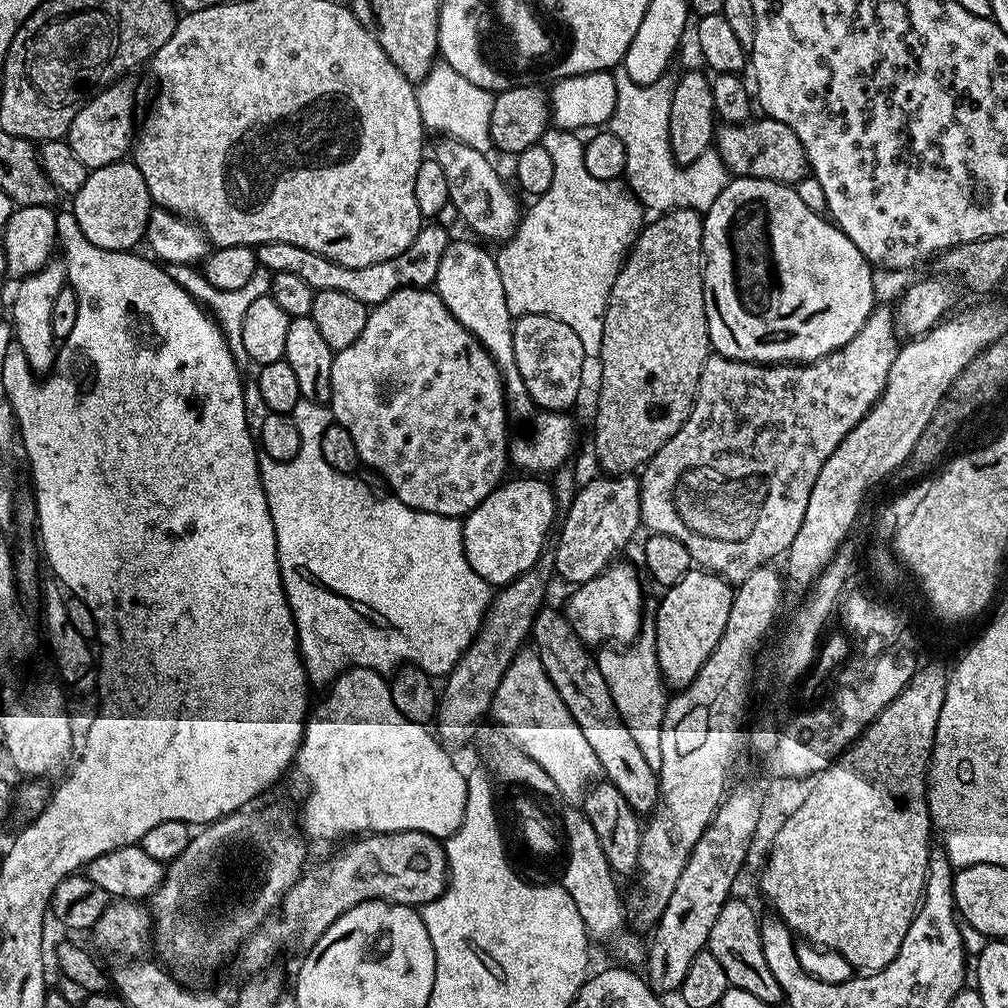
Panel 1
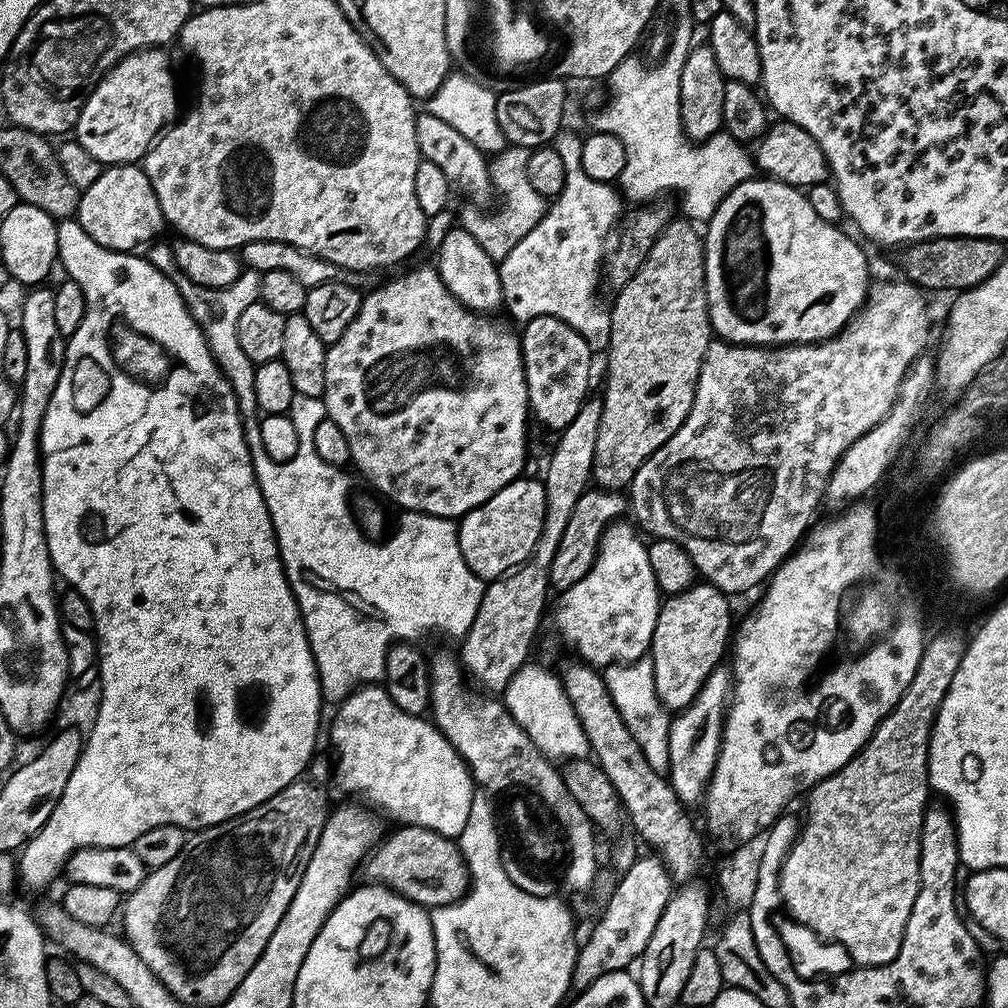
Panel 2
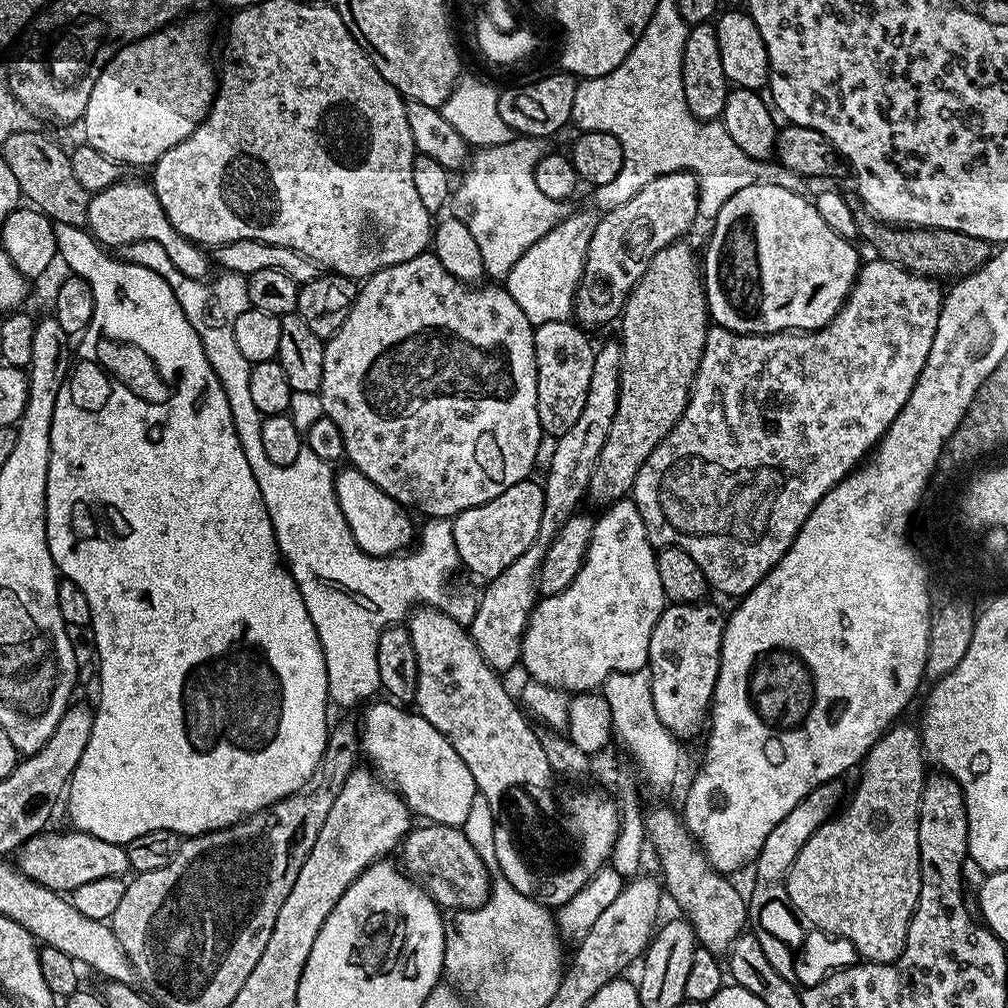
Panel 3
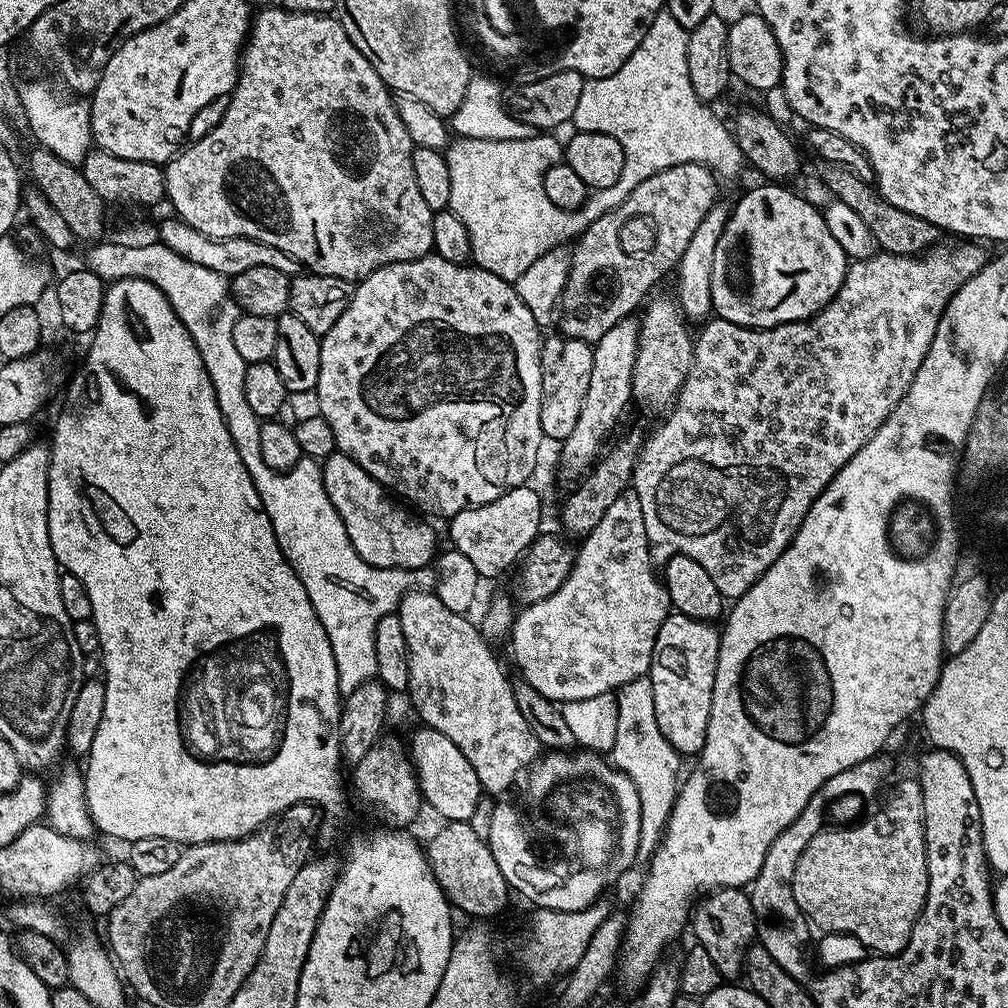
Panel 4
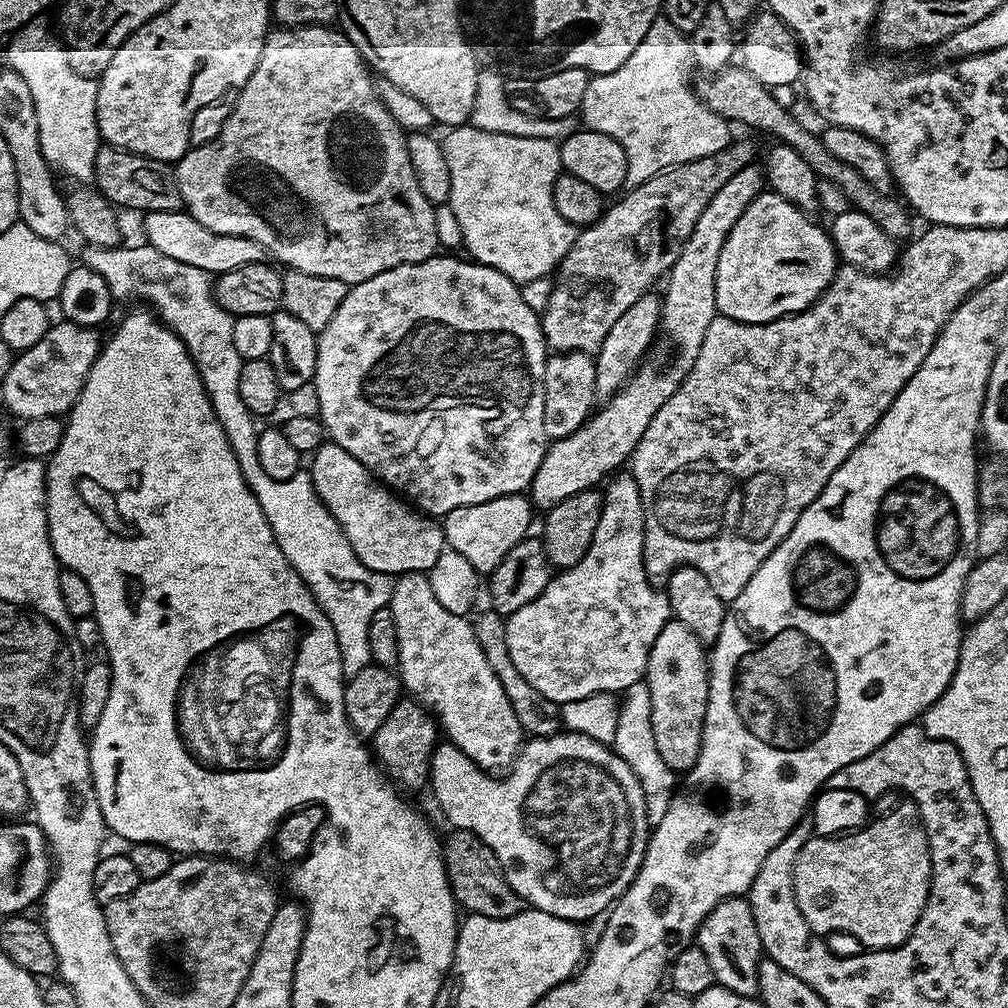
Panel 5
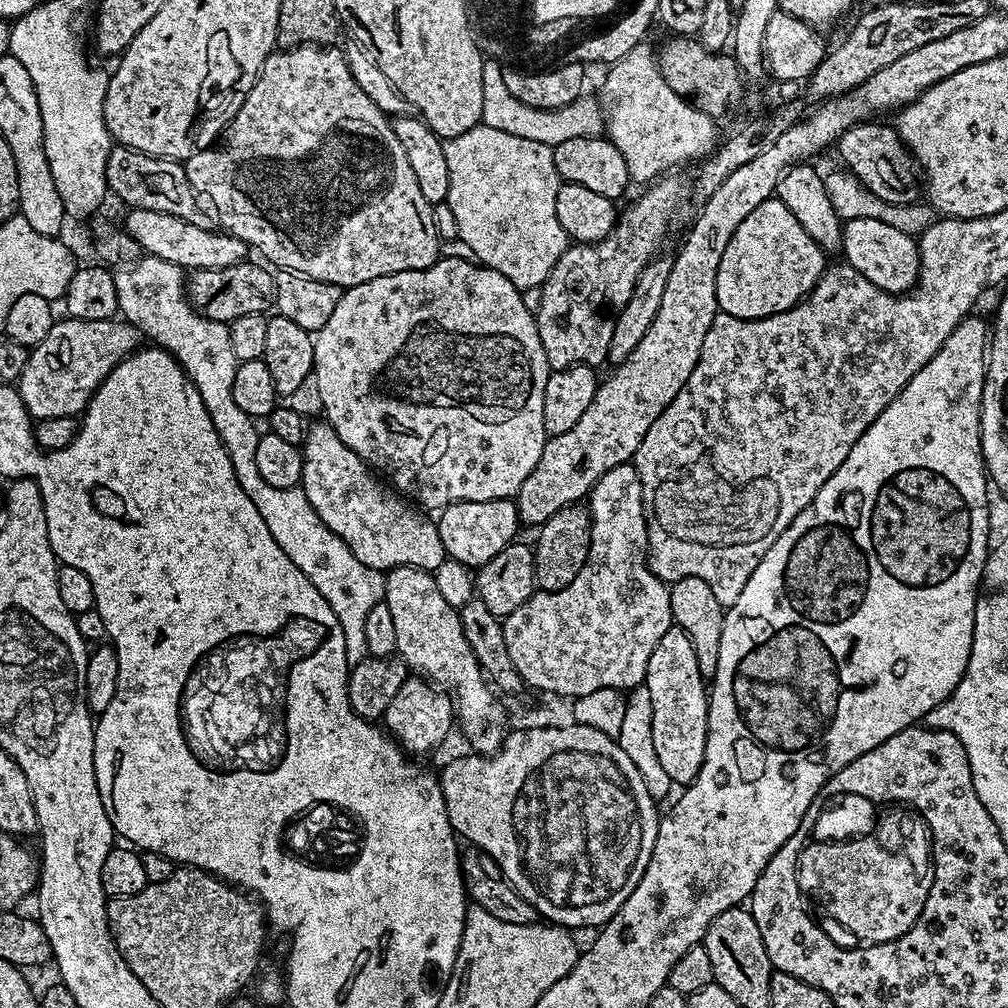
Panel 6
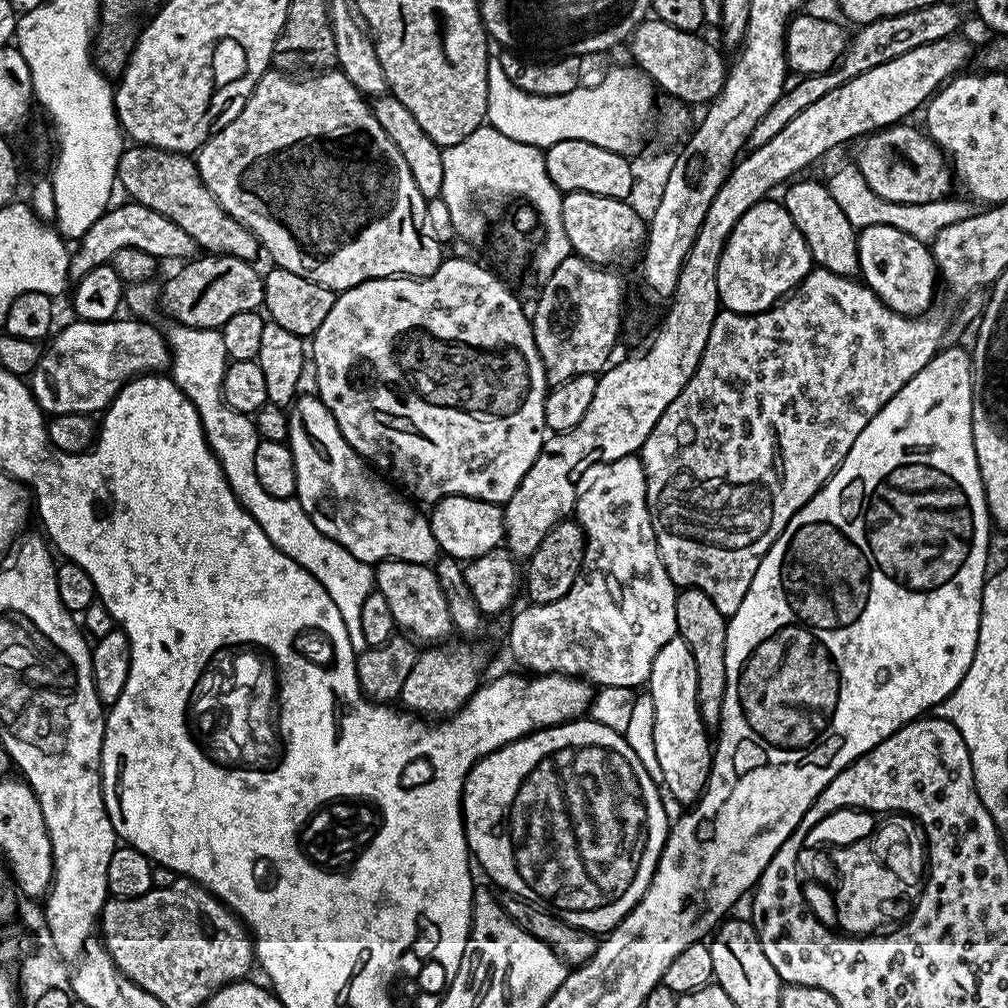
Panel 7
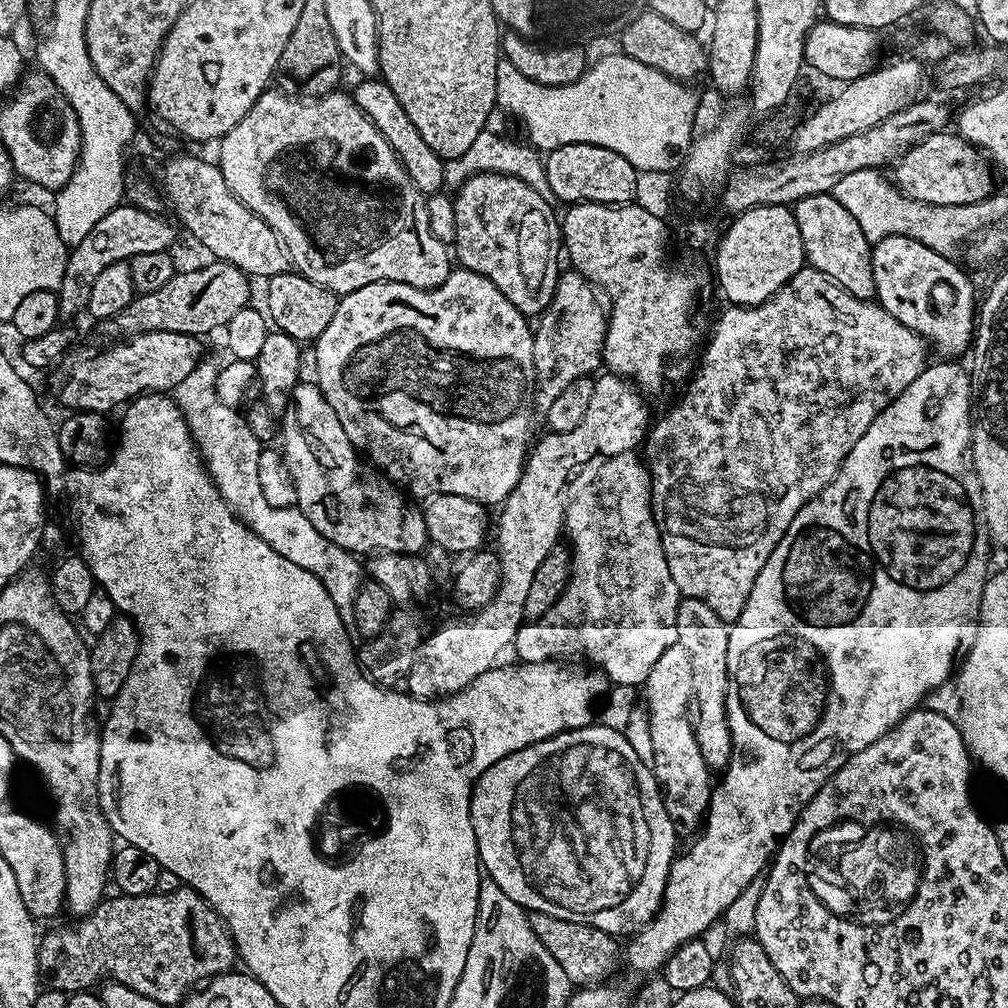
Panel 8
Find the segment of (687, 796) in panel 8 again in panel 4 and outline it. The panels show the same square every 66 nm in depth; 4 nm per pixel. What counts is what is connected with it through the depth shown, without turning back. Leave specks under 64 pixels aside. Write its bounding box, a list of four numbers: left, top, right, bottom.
[647,611,721,758]

